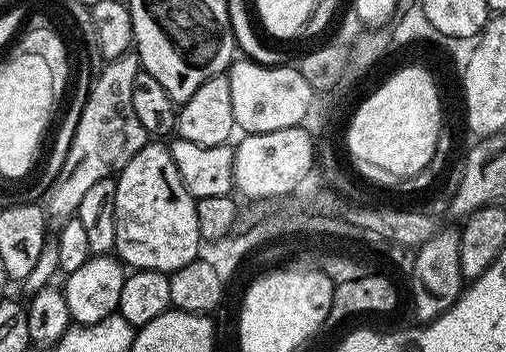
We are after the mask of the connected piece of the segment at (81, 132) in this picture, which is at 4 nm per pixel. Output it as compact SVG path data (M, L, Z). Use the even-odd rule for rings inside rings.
M135 49L128 50L121 56L101 65L100 75L91 79L88 88L88 99L80 113L78 128L74 132L74 140L70 144L70 152L66 152L66 164L62 164L62 172L58 172L56 182L46 195L46 213L53 223L63 224L75 215L78 204L82 204L82 196L86 196L86 191L98 184L98 180L106 180L119 174L120 169L134 156L141 148L150 141L150 135L146 128L138 121L138 116L134 112L134 80L142 72L140 57Z

